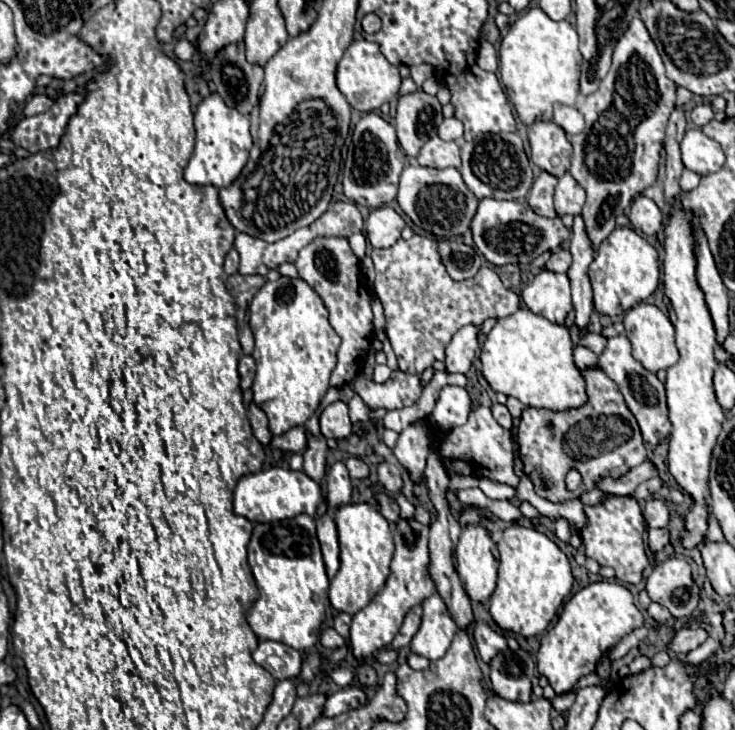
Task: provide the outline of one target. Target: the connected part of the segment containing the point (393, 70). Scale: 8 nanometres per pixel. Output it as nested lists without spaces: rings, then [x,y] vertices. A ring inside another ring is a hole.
[[[357,39],[347,47],[337,67],[337,85],[353,109],[361,113],[369,113],[369,111],[377,111],[383,103],[391,101],[397,95],[401,85],[401,75],[399,69],[383,57],[379,45],[375,45],[373,41]]]

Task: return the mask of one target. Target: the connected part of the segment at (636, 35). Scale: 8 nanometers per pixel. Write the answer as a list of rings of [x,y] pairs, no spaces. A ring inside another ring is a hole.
[[[635,17],[627,33],[619,39],[613,51],[613,65],[607,77],[601,81],[599,89],[577,103],[577,109],[587,123],[585,131],[569,137],[573,145],[573,159],[569,173],[587,193],[587,203],[583,207],[583,221],[595,249],[615,229],[615,219],[629,209],[633,197],[637,197],[649,185],[655,183],[659,169],[659,153],[663,149],[663,139],[665,139],[665,127],[671,111],[675,109],[675,89],[677,85],[665,75],[663,59],[653,39],[649,37],[645,23],[641,21],[641,17]]]

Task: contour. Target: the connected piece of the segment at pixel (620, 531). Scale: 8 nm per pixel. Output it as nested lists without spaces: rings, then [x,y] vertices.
[[[607,497],[597,507],[587,509],[587,529],[581,537],[585,543],[585,553],[593,557],[599,565],[609,565],[615,569],[617,579],[623,583],[639,583],[643,569],[649,565],[645,547],[645,519],[641,515],[639,503],[633,497]]]

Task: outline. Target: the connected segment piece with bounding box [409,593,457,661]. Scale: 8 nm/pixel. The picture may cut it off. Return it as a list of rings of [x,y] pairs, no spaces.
[[[433,593],[429,599],[423,601],[423,621],[409,647],[415,655],[435,661],[443,657],[443,653],[447,653],[455,633],[457,625],[455,621],[451,621],[451,615],[447,613],[443,599],[437,593]]]

